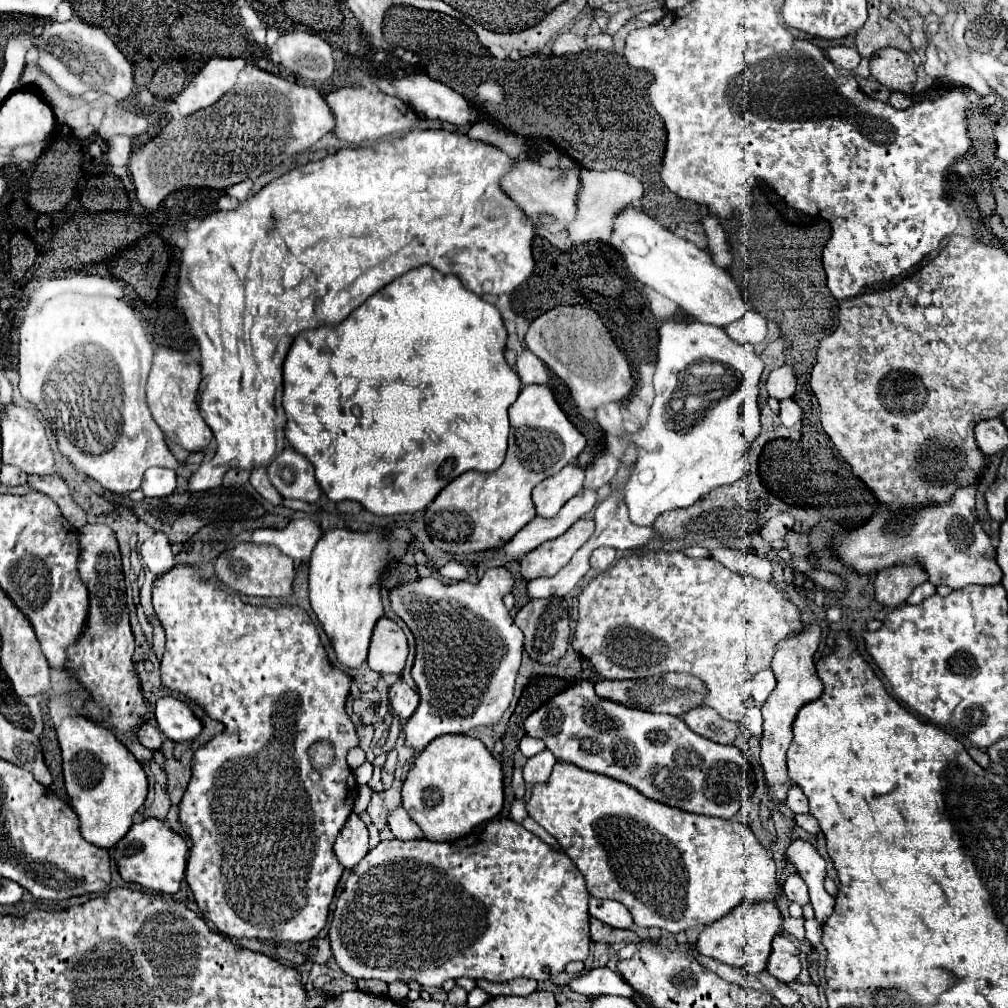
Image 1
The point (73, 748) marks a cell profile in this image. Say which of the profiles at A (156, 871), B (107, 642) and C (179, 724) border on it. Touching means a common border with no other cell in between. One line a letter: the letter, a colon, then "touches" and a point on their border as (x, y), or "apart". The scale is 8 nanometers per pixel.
A: touches (124, 834)
B: touches (93, 719)
C: apart

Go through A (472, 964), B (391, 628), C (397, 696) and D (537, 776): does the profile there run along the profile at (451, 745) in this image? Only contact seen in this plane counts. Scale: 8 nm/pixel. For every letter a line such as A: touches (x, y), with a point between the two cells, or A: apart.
A: touches (446, 841)
B: apart
C: apart
D: apart

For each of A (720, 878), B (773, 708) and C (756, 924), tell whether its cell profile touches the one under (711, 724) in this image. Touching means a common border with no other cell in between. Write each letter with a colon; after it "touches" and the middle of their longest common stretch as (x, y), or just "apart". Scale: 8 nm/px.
A: apart
B: apart
C: apart

